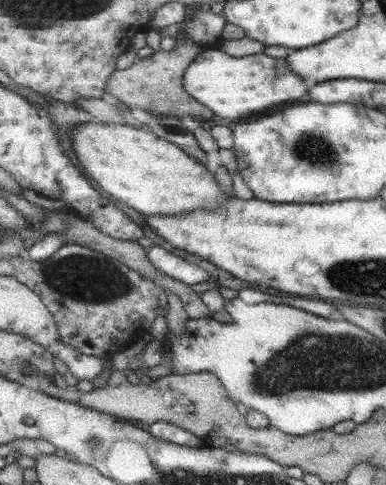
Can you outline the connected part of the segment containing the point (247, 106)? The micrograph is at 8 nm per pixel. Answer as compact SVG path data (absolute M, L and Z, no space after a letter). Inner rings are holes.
M212 47L200 53L192 64L186 75L186 90L225 119L241 119L251 113L279 109L287 101L309 97L309 81L295 73L285 58L271 57L264 52L235 57L224 49Z

